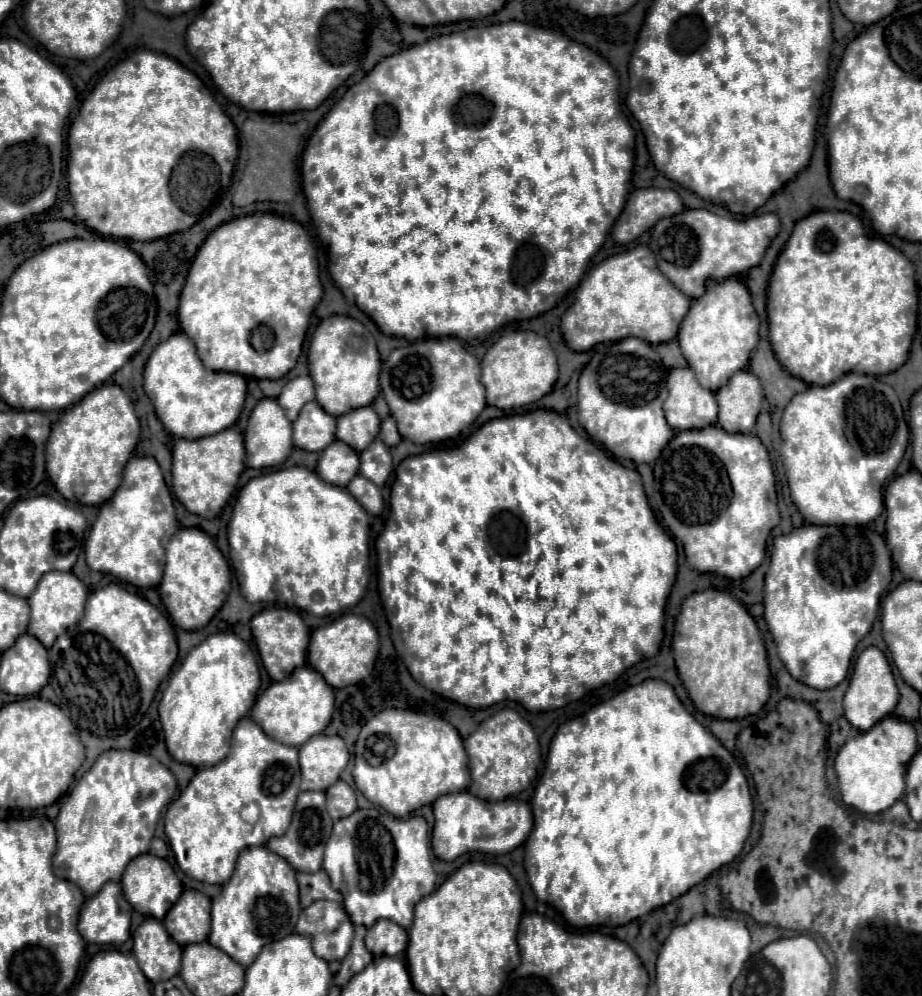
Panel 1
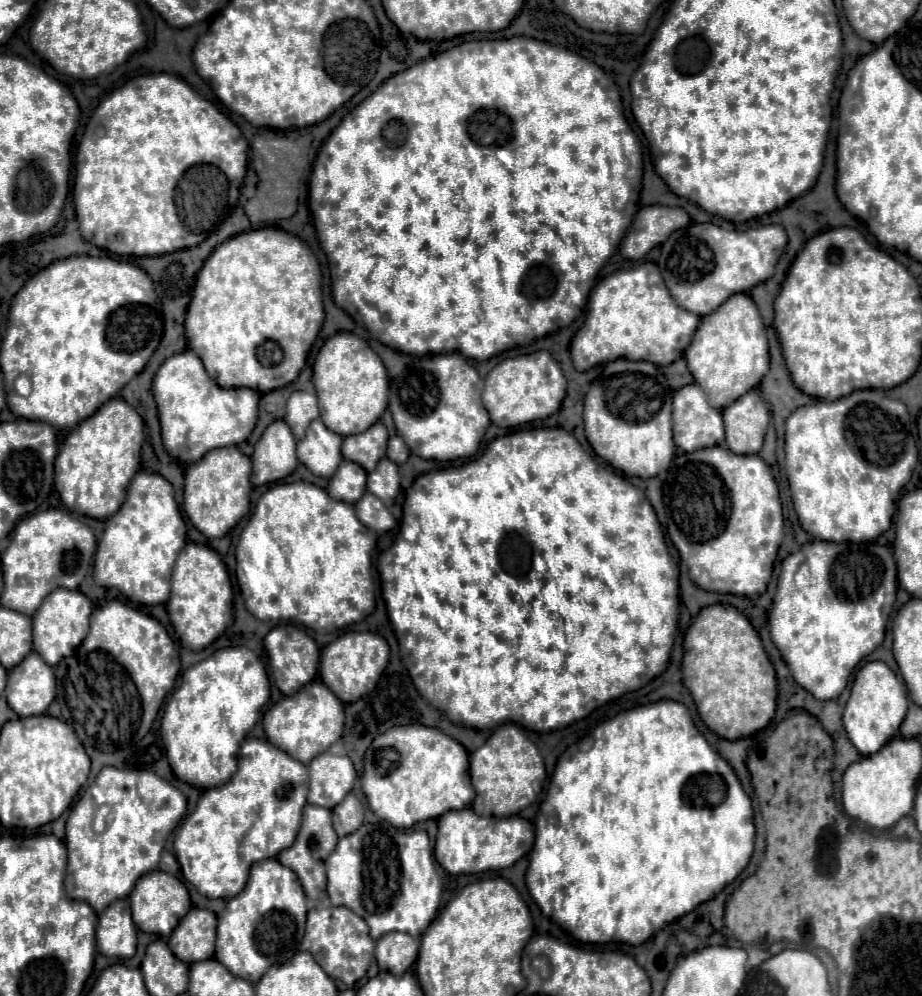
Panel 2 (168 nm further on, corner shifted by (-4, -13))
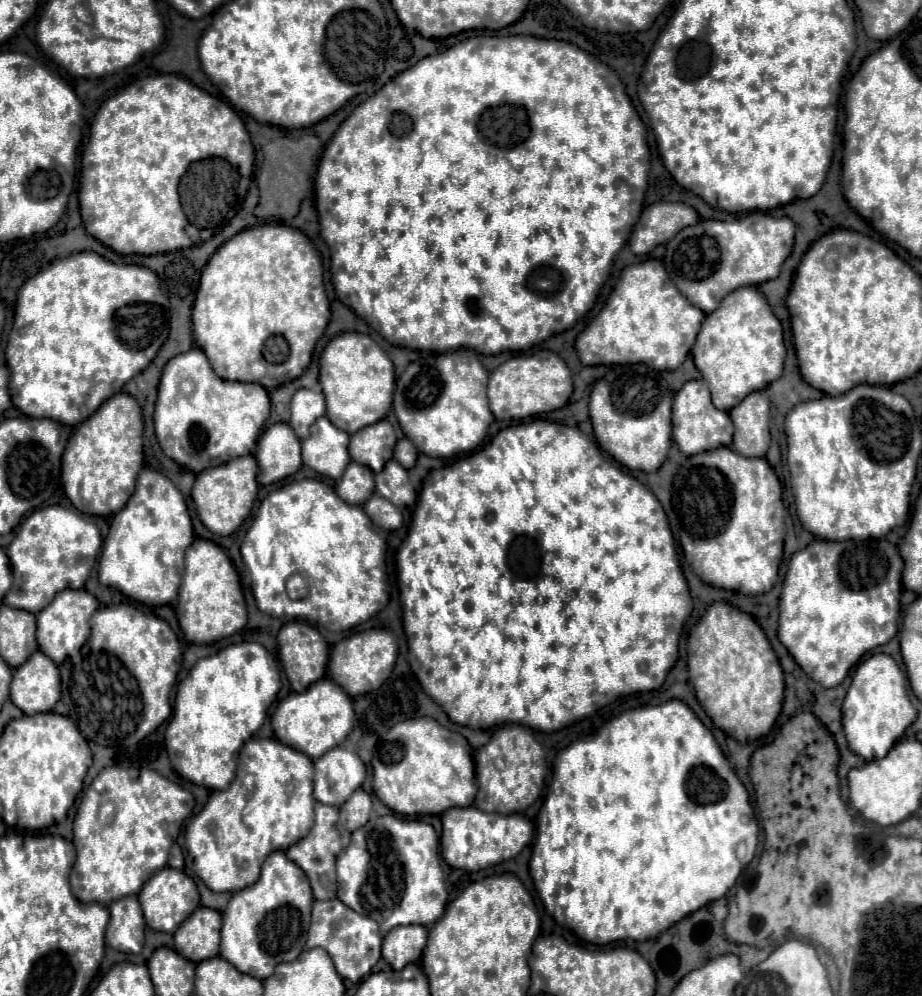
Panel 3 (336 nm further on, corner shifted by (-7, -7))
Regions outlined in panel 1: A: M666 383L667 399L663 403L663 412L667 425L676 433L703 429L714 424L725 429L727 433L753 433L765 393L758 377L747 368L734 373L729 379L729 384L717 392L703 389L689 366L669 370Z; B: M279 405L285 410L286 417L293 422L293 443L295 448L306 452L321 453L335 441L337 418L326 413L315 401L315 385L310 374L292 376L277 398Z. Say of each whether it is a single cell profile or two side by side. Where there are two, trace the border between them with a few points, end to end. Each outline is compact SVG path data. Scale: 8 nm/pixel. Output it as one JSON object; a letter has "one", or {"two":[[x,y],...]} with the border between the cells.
{"A":{"two":[[715,392],[718,407],[717,423]]},"B":{"two":[[314,400],[312,399],[300,411],[293,422]]}}

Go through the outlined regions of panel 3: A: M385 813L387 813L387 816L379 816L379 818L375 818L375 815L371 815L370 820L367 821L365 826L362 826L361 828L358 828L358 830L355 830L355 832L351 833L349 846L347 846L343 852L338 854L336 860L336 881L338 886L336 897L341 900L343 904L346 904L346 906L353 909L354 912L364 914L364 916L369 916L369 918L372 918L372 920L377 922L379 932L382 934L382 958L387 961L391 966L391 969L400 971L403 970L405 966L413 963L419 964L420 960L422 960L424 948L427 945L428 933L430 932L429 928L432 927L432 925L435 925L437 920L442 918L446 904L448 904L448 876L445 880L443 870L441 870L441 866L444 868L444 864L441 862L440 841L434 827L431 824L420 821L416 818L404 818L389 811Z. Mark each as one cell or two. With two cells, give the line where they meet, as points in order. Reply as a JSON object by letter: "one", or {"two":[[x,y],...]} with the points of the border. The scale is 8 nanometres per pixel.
{"A":{"two":[[428,928],[425,925],[412,923],[397,925],[382,937]]}}

